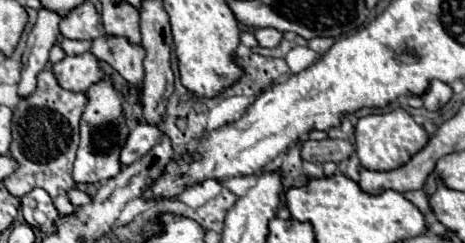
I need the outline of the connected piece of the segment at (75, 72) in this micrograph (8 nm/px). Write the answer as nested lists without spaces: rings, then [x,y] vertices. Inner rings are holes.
[[[89,52],[79,56],[65,56],[61,62],[55,62],[51,70],[59,86],[69,92],[85,92],[103,76],[97,58]]]

